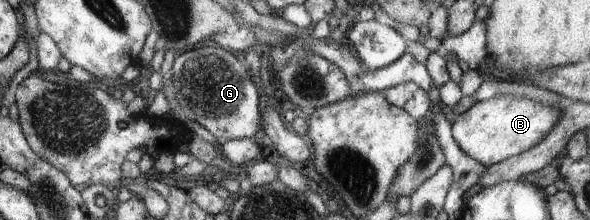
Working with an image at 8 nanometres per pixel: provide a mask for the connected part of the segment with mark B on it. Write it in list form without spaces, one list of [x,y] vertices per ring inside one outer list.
[[[497,95],[490,100],[476,102],[464,114],[460,114],[451,124],[452,137],[462,152],[490,167],[520,155],[542,142],[556,130],[562,112],[573,102],[574,100],[565,97],[562,98],[562,106],[545,106],[542,102],[529,98],[514,100],[512,95]]]

